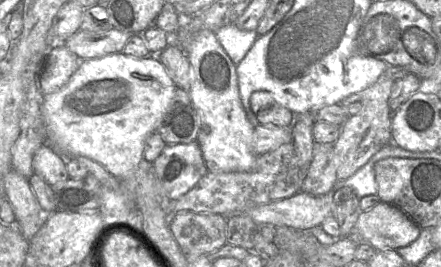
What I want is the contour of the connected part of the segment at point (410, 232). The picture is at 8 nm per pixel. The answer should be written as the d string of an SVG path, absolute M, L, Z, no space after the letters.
M380 201L359 213L355 229L376 250L397 250L414 242L423 228L398 206Z

